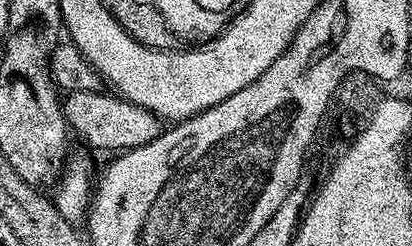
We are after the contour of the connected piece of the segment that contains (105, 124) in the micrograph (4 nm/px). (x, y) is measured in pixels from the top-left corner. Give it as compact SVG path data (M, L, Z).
M104 90L70 91L64 96L65 121L72 134L74 131L83 142L97 151L113 151L112 153L142 147L161 135L163 123L155 113L122 99L116 93L105 94Z

